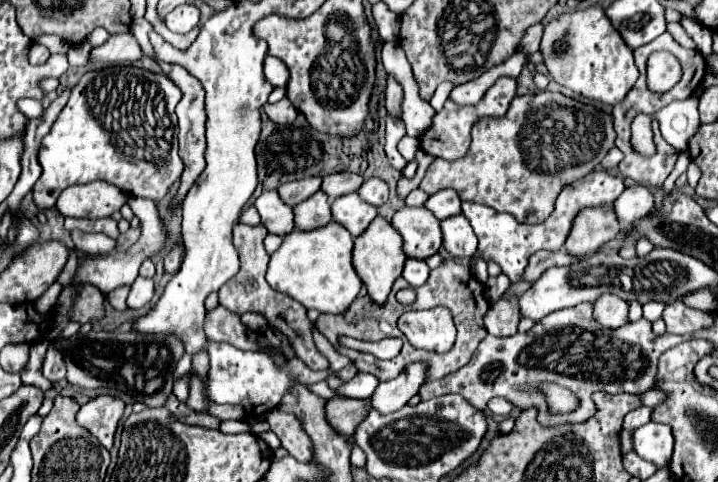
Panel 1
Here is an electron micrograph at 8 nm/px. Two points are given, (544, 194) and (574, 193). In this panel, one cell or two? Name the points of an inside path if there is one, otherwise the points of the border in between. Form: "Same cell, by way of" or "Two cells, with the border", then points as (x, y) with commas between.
Two cells, with the border (543, 222), (552, 214), (560, 191), (566, 185), (570, 185), (570, 183), (574, 183), (574, 181), (578, 181), (578, 179), (592, 172)

